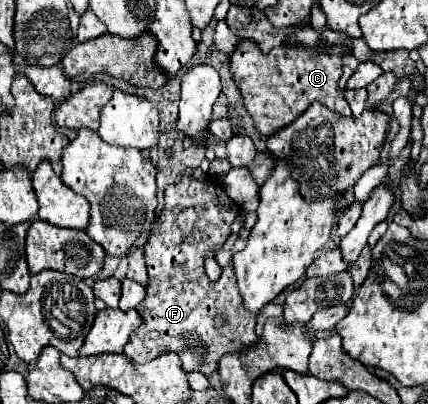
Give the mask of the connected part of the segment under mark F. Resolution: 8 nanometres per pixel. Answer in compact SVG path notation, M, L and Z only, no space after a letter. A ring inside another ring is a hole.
M184 176L178 184L168 186L164 196L166 206L144 244L150 284L146 288L146 298L136 308L142 316L142 326L132 332L124 354L144 364L160 354L176 352L186 372L210 376L224 354L242 352L256 344L256 316L242 306L232 264L226 266L218 282L210 282L204 272L204 252L224 246L240 208L226 196L224 188L210 178L200 182L192 176ZM218 314L226 320L220 328L214 326Z

